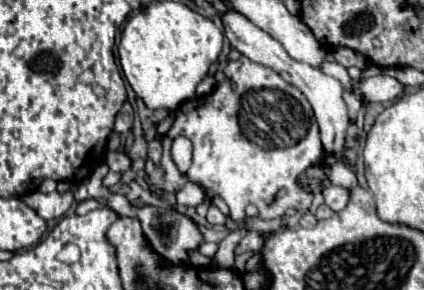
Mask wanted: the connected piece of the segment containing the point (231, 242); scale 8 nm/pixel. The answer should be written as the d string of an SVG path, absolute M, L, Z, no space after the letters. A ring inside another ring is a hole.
M235 229L235 231L231 231L231 233L219 243L217 253L213 255L213 259L217 261L219 267L233 267L233 261L235 261L233 249L237 247L237 243L241 241L241 237L243 237L245 233L247 233L245 229Z

